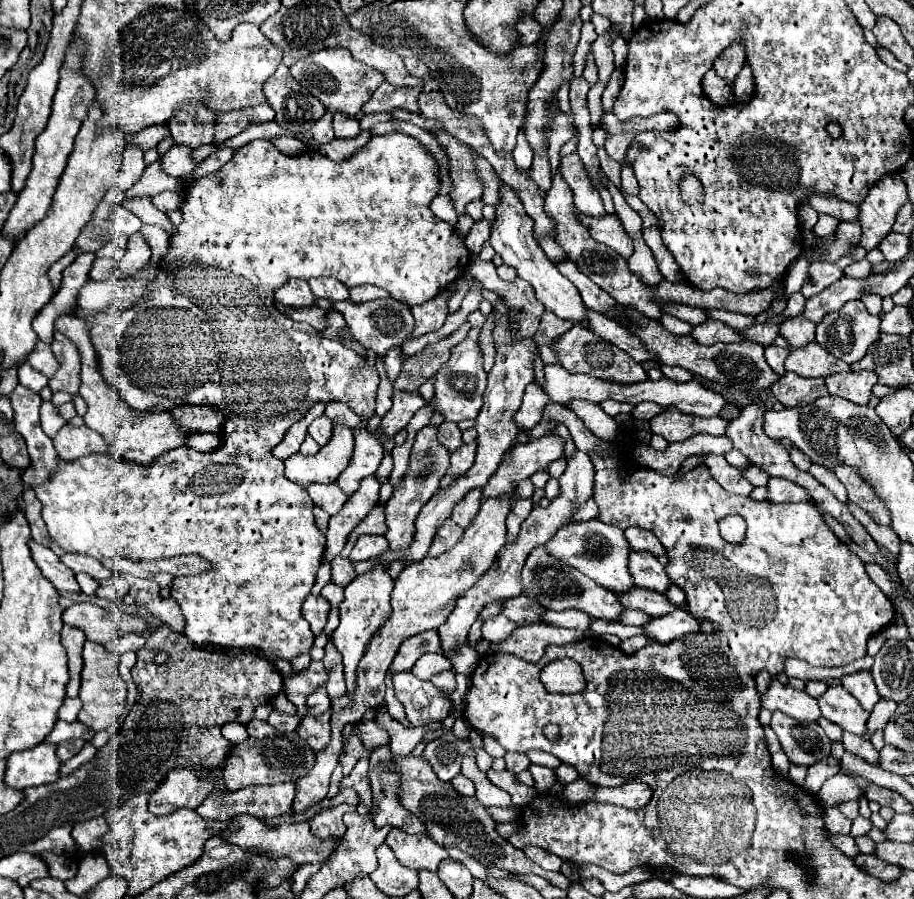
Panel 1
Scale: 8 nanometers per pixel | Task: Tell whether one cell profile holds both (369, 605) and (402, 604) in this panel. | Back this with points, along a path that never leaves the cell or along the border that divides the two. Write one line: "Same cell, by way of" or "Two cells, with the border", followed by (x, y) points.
Two cells, with the border (357, 684), (359, 663), (365, 656), (365, 651), (371, 639), (385, 626), (389, 615), (391, 615), (390, 598), (393, 592), (394, 580)

